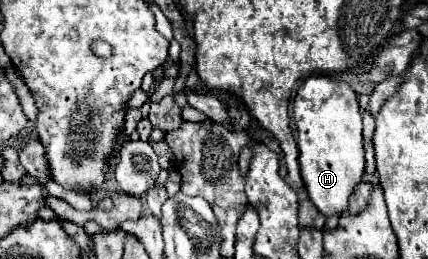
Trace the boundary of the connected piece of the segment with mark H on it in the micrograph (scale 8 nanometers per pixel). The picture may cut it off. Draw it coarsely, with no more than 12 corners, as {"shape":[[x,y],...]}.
{"shape":[[306,78],[294,98],[300,176],[326,218],[364,176],[354,90]]}

